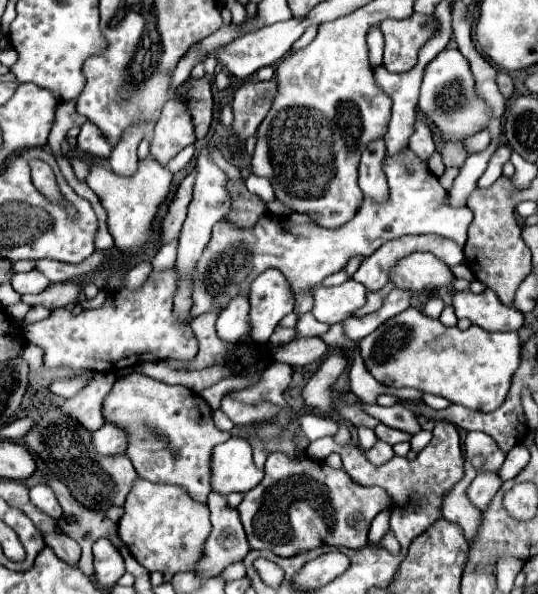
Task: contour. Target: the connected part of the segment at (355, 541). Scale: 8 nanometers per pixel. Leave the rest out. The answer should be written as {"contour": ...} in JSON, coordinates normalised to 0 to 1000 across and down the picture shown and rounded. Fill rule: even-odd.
{"contour":[[[504,763],[496,769],[493,806],[474,823],[459,827],[448,850],[441,854],[448,864],[448,880],[455,887],[467,924],[496,924],[519,938],[545,938],[556,928],[574,928],[574,924],[599,918],[619,921],[638,918],[638,921],[652,921],[652,924],[678,921],[690,877],[697,874],[701,864],[727,854],[727,840],[723,840],[719,827],[708,820],[675,820],[675,816],[660,813],[641,793],[626,793],[600,776],[567,773],[567,776],[533,779],[541,773],[530,773],[530,769],[533,766],[526,766],[526,763]],[[545,796],[559,800],[559,816],[541,813],[533,806]]]}

